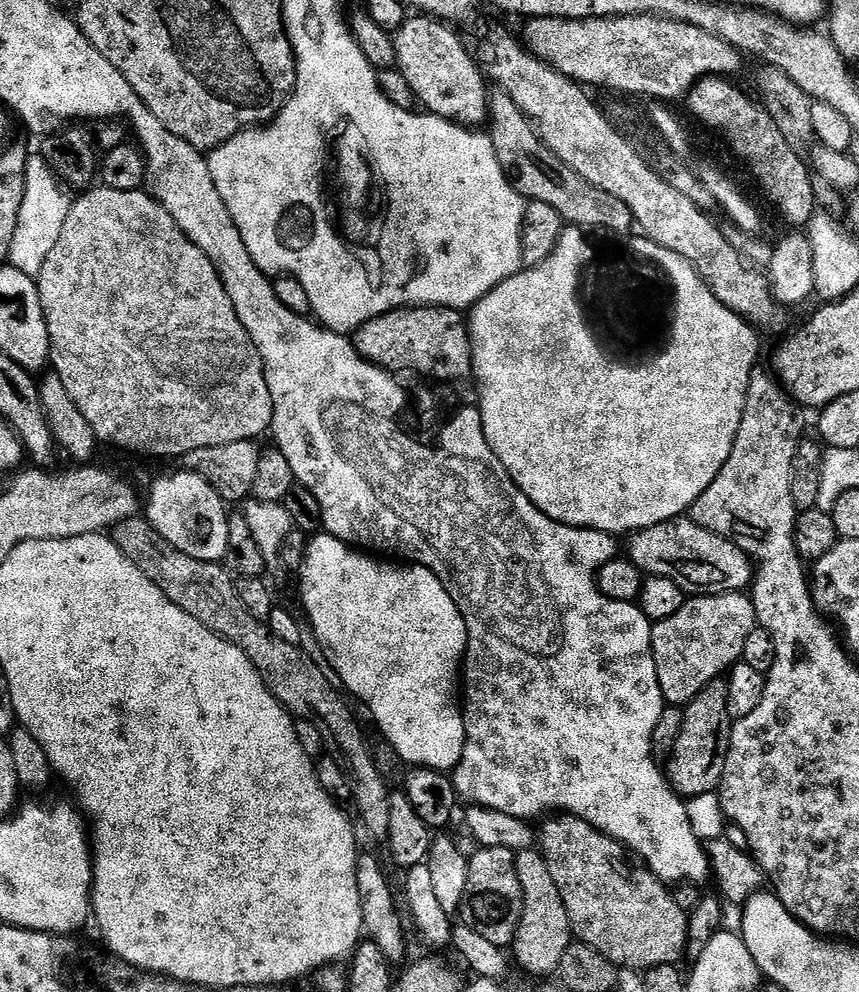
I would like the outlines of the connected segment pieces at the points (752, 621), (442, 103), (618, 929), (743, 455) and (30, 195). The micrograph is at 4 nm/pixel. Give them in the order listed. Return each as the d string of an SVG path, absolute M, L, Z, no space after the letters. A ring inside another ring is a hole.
M743 591L719 592L713 596L693 595L685 599L678 614L658 620L652 626L652 653L658 670L658 686L665 701L672 706L687 706L712 680L727 673L743 657L746 638L758 627L751 595Z
M416 14L418 16L414 17L412 20L411 18L405 19L403 27L401 27L394 36L395 43L396 43L396 50L398 56L398 66L400 71L402 70L404 74L404 80L406 83L412 87L412 92L414 95L417 96L418 99L421 100L422 103L425 104L427 111L432 113L433 115L442 116L445 120L451 120L453 122L459 122L465 126L480 126L480 123L487 121L490 116L490 88L487 88L484 85L484 76L480 73L480 68L478 65L472 61L472 56L470 53L464 49L464 44L462 41L459 40L458 37L455 36L454 33L451 32L453 29L449 27L447 23L441 22L438 19L433 18L431 15L427 14Z
M556 814L548 819L552 818L539 825L538 844L544 861L550 866L550 874L554 874L562 900L566 902L573 937L597 948L617 966L647 970L659 964L676 964L684 947L690 944L689 913L668 893L671 892L669 885L657 878L647 863L637 859L620 841L595 828L590 821L567 814Z
M753 371L752 380L748 383L748 405L740 419L730 458L726 466L722 466L718 478L714 478L709 488L692 503L690 518L698 526L725 536L727 540L733 540L749 557L757 561L776 562L772 560L778 559L784 548L793 547L796 534L798 509L792 487L798 471L796 447L800 444L800 420L796 417L797 405L789 396L785 385L771 371L760 371Z
M29 159L26 170L26 194L22 202L22 210L18 214L14 242L10 246L8 255L11 267L22 270L22 274L33 278L40 275L42 262L46 262L46 254L54 250L54 242L58 242L60 227L66 222L70 207L70 200L64 197L64 192L60 189L61 181L57 173L50 167L49 161L44 160Z

